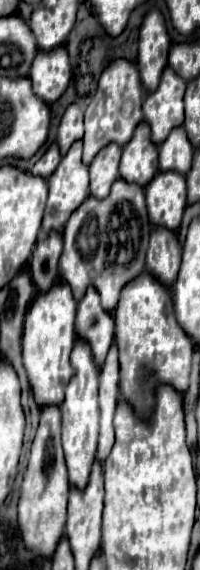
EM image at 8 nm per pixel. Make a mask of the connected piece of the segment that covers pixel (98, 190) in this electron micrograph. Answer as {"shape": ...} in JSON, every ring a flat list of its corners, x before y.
{"shape":[[110,143,104,147,90,165,90,195,104,199,110,193,112,183,118,179,118,163,120,163,122,147]]}

